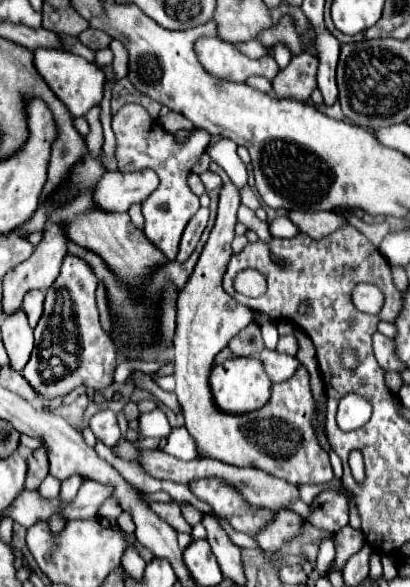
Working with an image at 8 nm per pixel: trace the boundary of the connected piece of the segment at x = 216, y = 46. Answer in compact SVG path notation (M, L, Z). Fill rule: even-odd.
M200 38L194 50L208 74L228 82L246 82L250 76L264 76L272 80L278 74L278 64L272 54L252 60L220 38Z

